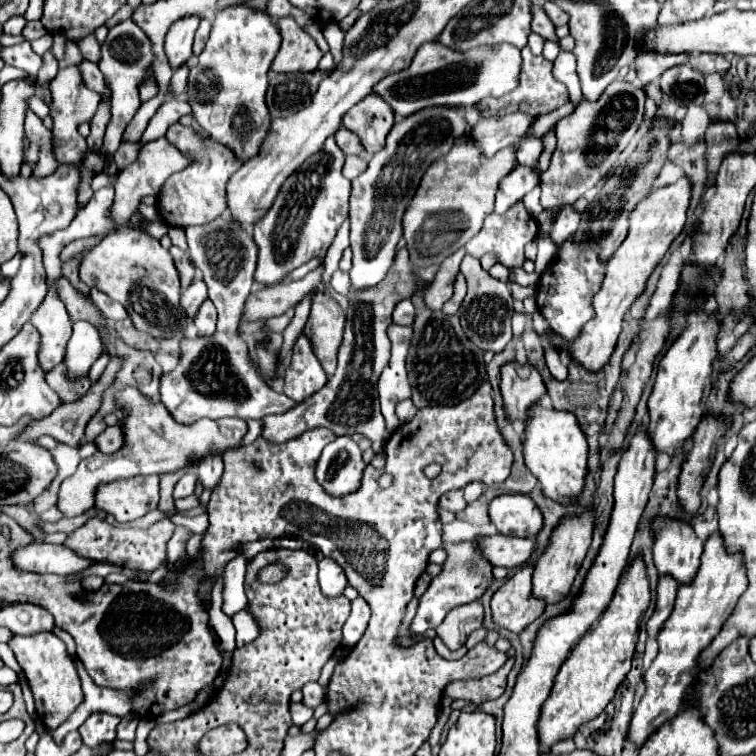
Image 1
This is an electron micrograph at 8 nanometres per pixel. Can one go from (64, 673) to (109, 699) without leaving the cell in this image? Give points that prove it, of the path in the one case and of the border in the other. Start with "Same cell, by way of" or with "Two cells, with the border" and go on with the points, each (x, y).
Two cells, with the border (49, 731), (56, 730), (61, 724), (64, 724), (84, 702), (82, 682), (76, 669), (75, 660)

